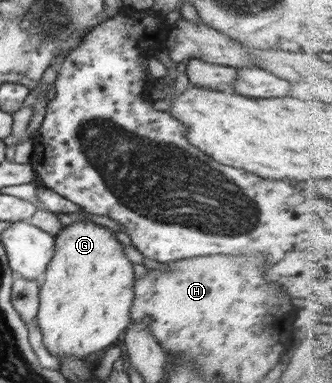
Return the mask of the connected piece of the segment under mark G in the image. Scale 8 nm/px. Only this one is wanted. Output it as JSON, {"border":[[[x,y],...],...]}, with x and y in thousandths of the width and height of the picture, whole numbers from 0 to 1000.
{"border":[[[247,574],[190,590],[166,616],[163,668],[139,697],[117,749],[111,843],[130,872],[130,898],[151,924],[172,930],[181,948],[181,927],[256,940],[277,922],[325,911],[395,846],[395,799],[407,778],[404,700],[343,608],[325,593]]]}

